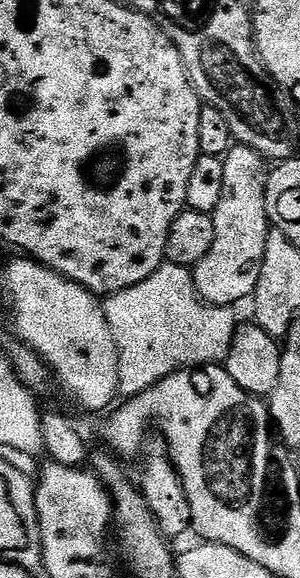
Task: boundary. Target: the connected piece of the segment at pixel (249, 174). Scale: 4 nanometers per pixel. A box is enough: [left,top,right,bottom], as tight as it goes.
[191,144,270,306]

